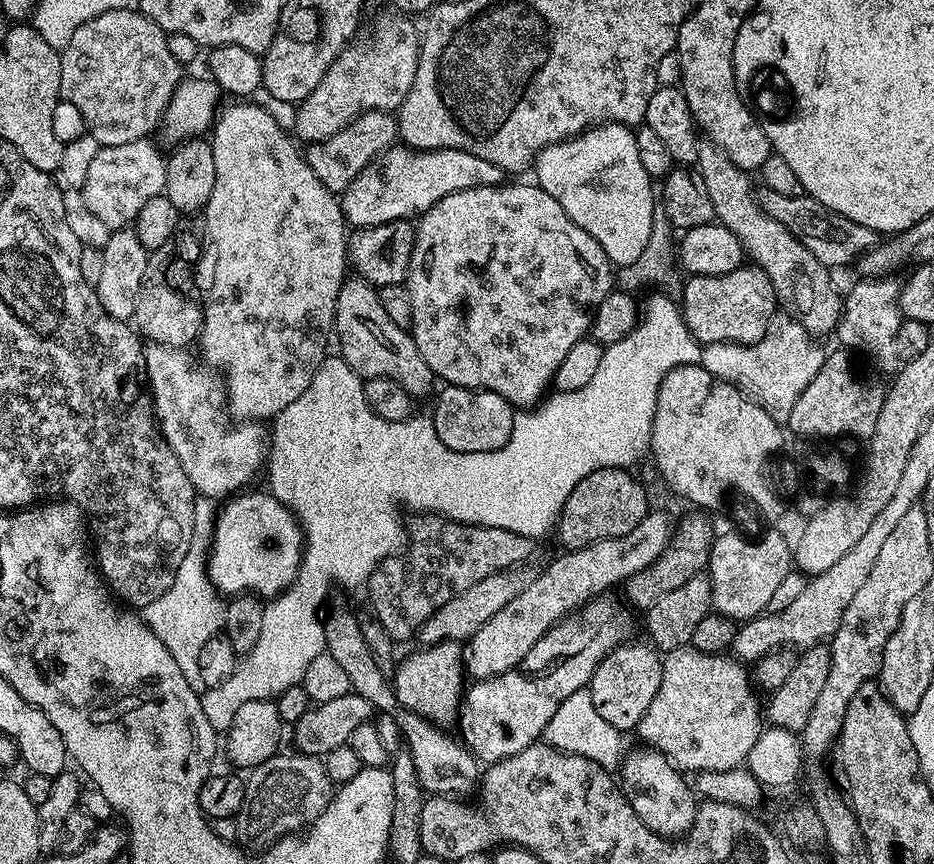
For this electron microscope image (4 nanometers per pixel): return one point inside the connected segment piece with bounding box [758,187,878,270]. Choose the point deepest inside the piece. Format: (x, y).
(831, 237)

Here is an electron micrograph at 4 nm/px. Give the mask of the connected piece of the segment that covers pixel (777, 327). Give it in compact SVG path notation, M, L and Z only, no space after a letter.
M778 310L772 316L766 334L762 334L762 338L758 338L758 342L753 344L727 344L726 342L705 344L700 350L700 364L706 370L710 370L710 374L714 374L714 378L734 386L748 400L753 400L758 406L762 406L762 410L766 410L766 414L770 414L770 418L774 418L777 424L784 426L787 425L790 418L790 410L794 410L794 402L798 402L798 398L802 398L802 390L806 390L806 386L810 386L810 382L814 382L814 374L818 374L818 370L822 370L826 352L816 344L819 343L808 333L806 326L802 326L802 322L798 322L787 312Z

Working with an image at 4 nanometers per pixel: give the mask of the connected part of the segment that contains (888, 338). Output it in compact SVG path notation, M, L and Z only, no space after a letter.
M864 278L861 284L853 286L843 297L844 310L840 313L840 321L834 333L835 339L841 340L848 350L857 348L860 352L872 356L872 360L888 374L895 373L898 368L898 357L894 338L898 334L898 326L902 319L900 314L900 287L892 278Z

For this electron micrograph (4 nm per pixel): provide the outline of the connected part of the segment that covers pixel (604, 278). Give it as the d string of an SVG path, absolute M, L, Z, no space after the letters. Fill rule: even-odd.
M505 182L495 188L482 187L470 190L458 190L458 194L450 194L442 198L424 215L419 217L416 224L416 241L414 242L414 254L410 258L410 270L406 287L410 294L410 302L414 305L414 322L410 329L412 340L418 346L418 354L430 366L433 377L444 379L445 385L453 384L463 388L481 388L494 394L502 394L517 409L528 410L539 405L545 399L550 385L555 381L558 366L562 366L562 358L570 354L574 342L585 339L592 327L592 313L614 288L614 265L608 259L606 250L546 190L542 190L539 184L511 184Z

